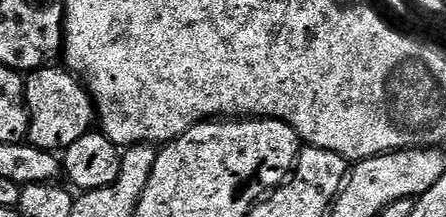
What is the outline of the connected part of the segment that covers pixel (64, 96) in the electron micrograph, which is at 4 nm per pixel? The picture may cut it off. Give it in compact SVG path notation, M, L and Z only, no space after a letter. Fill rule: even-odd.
M62 65L38 67L25 76L26 104L30 114L31 147L65 153L80 137L91 134L96 108L82 80Z

